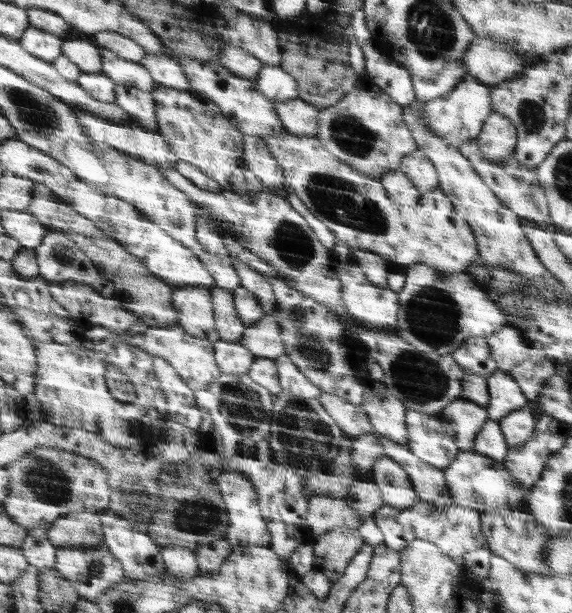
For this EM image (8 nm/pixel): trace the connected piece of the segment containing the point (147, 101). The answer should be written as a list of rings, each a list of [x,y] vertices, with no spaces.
[[[119,85],[116,103],[132,116],[135,124],[149,129],[153,134],[159,133],[157,104],[150,92],[131,85]]]

